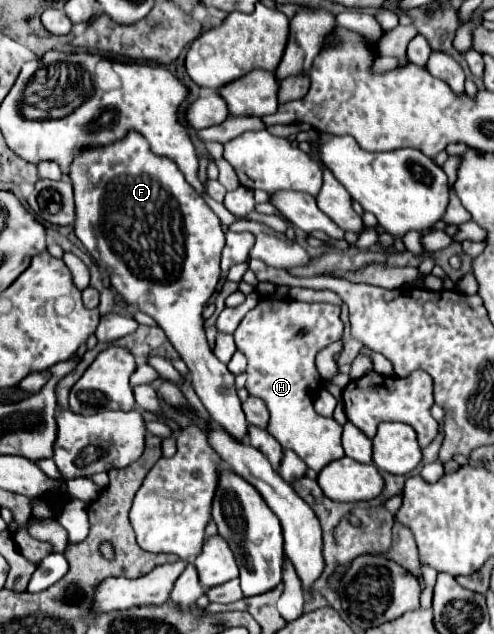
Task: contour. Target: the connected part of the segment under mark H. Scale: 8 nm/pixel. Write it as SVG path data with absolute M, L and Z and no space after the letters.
M262 298L234 332L238 350L248 358L246 388L252 396L262 398L270 410L268 432L282 448L294 450L314 472L344 456L340 442L342 426L334 418L318 416L308 396L308 392L320 386L320 374L314 364L316 354L344 336L340 314L340 306L334 304L270 302Z

